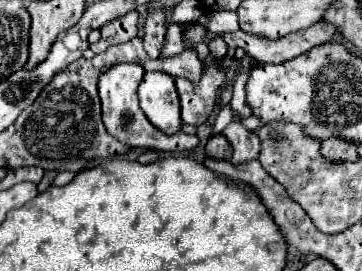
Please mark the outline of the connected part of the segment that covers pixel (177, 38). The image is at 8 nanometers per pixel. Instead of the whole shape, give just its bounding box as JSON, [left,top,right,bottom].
[160,23,185,58]

